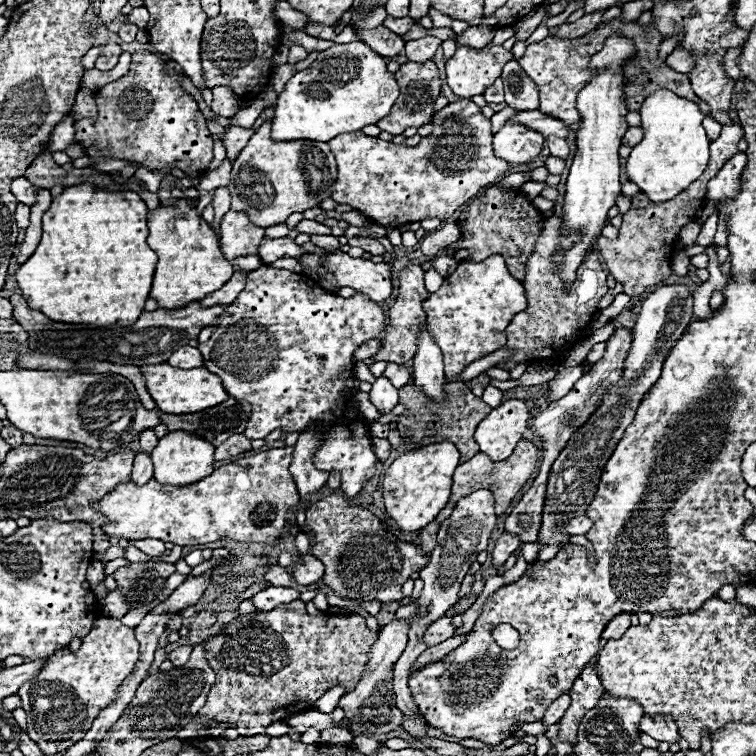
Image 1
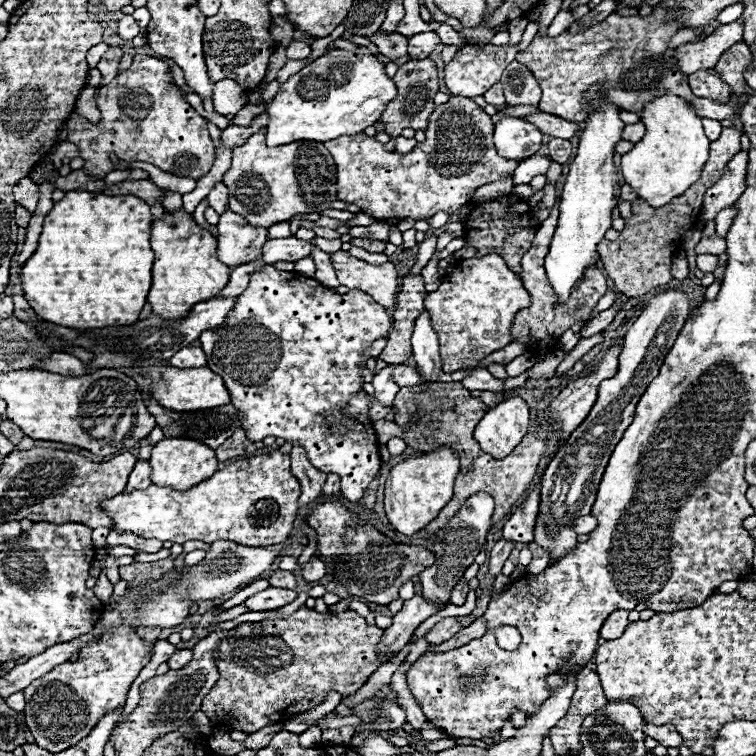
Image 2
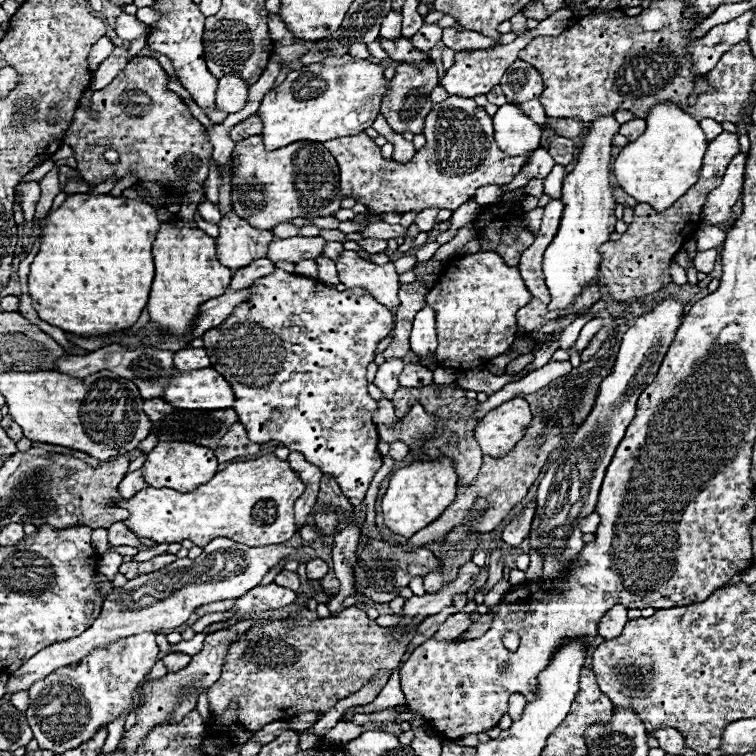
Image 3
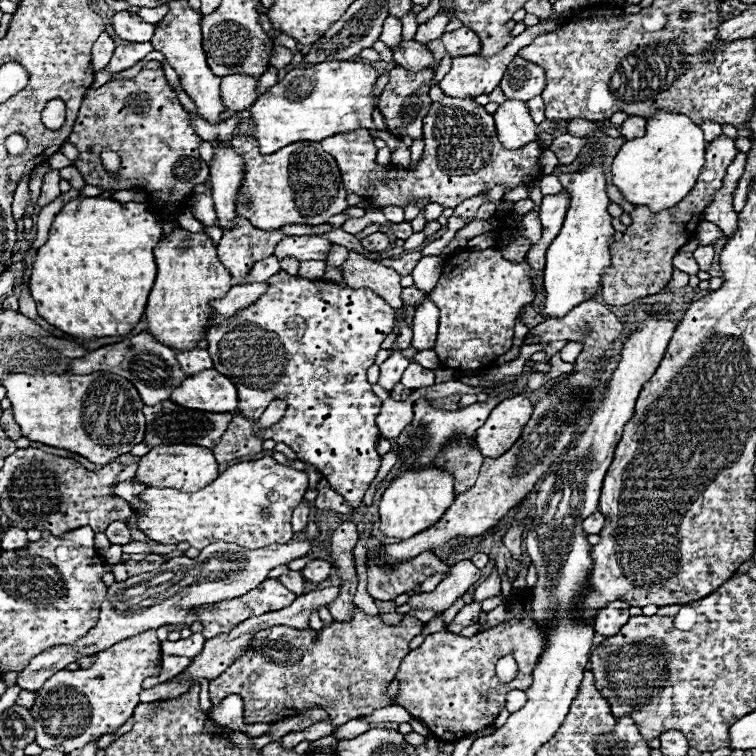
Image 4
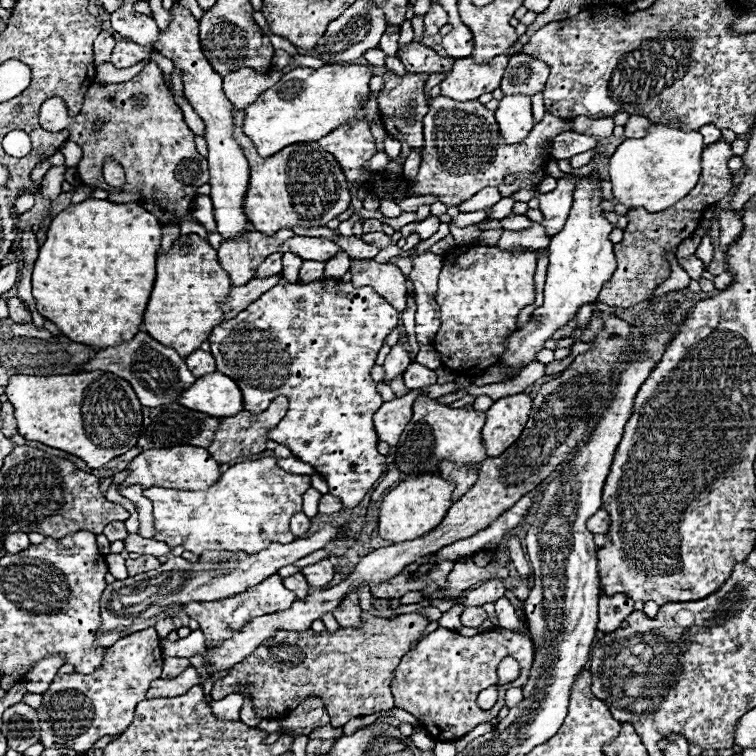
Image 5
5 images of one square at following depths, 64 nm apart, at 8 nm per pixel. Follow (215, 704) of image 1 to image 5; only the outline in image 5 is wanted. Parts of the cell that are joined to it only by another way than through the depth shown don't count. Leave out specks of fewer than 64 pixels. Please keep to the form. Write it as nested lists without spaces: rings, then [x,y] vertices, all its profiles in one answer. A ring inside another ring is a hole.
[[[362,612],[362,626],[360,628],[338,628],[336,632],[276,632],[276,636],[270,636],[252,652],[246,656],[240,664],[236,664],[228,674],[214,682],[210,696],[212,700],[222,700],[230,692],[236,692],[240,684],[248,688],[248,696],[252,698],[252,706],[256,708],[256,716],[260,718],[284,718],[292,708],[298,708],[306,698],[314,696],[320,698],[330,714],[330,724],[340,728],[350,718],[374,714],[380,710],[390,710],[394,706],[394,698],[390,694],[392,676],[396,670],[396,664],[400,664],[402,656],[410,650],[410,644],[418,640],[418,636],[424,632],[424,628],[430,624],[428,618],[412,612],[412,614],[400,614],[394,620],[378,618],[370,612]]]

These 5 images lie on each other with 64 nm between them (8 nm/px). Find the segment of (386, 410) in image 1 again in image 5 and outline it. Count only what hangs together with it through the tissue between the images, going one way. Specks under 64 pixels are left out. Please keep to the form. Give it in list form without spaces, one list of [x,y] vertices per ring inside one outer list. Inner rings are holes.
[[[398,342],[396,346],[392,346],[390,354],[386,356],[386,360],[382,364],[382,368],[384,368],[384,380],[382,382],[390,384],[390,380],[394,380],[396,376],[402,376],[404,370],[408,368],[408,364],[410,364],[410,356],[404,350],[402,342]]]

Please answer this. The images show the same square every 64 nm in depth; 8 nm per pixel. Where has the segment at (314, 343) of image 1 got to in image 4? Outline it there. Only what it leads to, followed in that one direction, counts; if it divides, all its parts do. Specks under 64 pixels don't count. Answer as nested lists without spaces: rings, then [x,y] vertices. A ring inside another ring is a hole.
[[[282,270],[268,278],[268,290],[256,302],[206,332],[214,370],[230,378],[236,386],[240,400],[238,412],[244,418],[252,420],[252,424],[258,422],[268,404],[276,398],[284,400],[290,410],[278,424],[258,430],[256,436],[260,440],[284,442],[290,446],[302,462],[316,466],[352,508],[362,504],[362,498],[380,468],[380,454],[376,452],[380,430],[374,418],[378,416],[382,402],[374,396],[372,386],[366,380],[366,370],[374,364],[382,340],[392,332],[394,320],[396,310],[368,288],[340,288],[332,282],[290,276]]]

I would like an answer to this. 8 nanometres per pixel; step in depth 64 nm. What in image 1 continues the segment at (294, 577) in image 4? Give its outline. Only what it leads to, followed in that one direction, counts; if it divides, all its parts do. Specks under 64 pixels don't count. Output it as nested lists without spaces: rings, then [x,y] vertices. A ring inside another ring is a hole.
[[[274,564],[270,566],[270,570],[264,574],[264,580],[270,582],[272,586],[292,586],[292,576],[288,574],[286,568]]]

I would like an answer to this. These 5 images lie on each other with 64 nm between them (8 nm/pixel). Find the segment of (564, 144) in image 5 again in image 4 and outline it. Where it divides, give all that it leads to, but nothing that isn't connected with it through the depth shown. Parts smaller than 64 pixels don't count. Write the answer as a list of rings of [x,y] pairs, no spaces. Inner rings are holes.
[[[570,134],[556,136],[554,142],[550,144],[550,150],[558,156],[560,164],[572,164],[574,158],[578,156],[578,152],[582,152],[584,148],[586,148],[586,140],[570,136]]]

